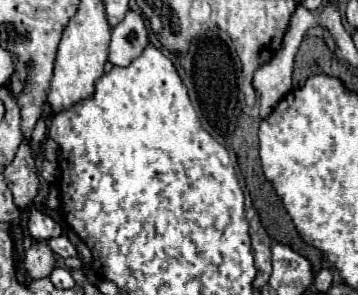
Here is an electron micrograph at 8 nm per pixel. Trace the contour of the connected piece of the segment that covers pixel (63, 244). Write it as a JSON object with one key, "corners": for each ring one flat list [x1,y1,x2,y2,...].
{"corners":[[63,234,63,236,59,236,59,238,51,238,49,242,49,248,55,252,55,254,59,254,61,258,71,258,71,256,77,256,77,248,69,242,69,238]]}

